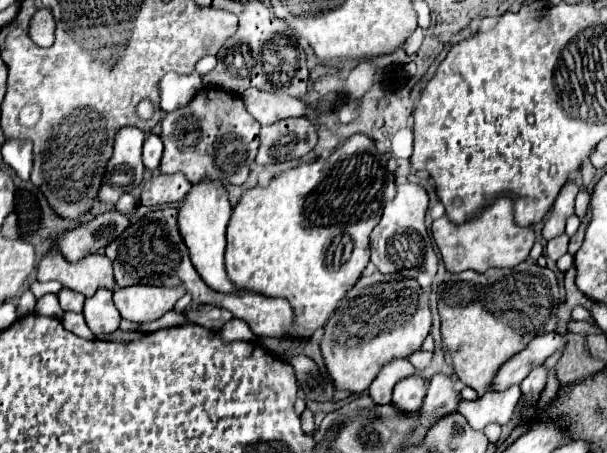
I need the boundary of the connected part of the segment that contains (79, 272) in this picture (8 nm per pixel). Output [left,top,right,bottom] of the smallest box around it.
[36,248,114,296]

